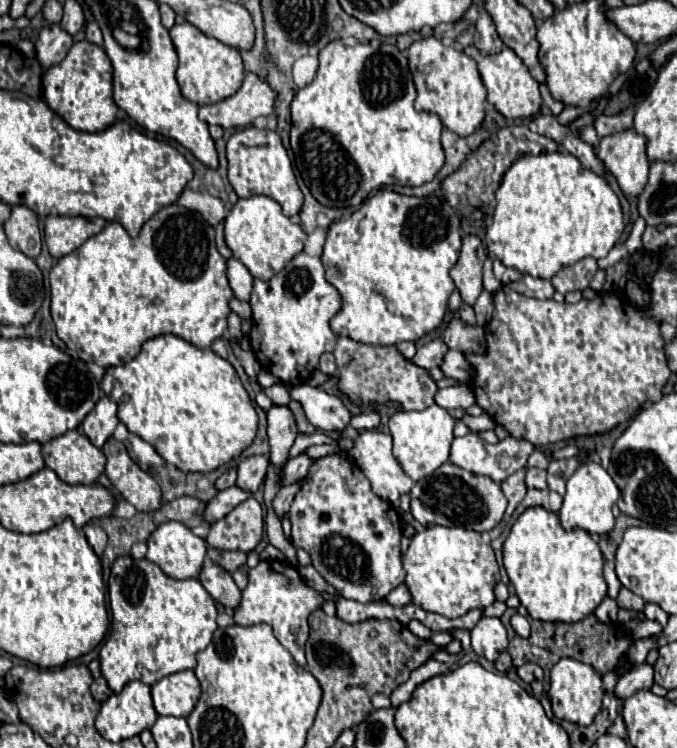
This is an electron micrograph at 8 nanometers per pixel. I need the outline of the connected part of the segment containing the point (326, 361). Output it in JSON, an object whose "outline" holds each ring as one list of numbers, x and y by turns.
{"outline":[[323,354,321,362,319,362,319,370,327,376,333,376,337,372,337,364,335,364,335,356,333,354]]}

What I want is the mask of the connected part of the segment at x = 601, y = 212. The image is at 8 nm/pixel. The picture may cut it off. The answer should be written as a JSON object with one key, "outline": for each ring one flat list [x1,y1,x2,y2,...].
{"outline":[[565,150,537,156,523,154,521,158,517,158,503,174,495,198,497,206,493,224,489,226,485,236,487,250,493,256,497,256,505,266,517,268,519,272,539,278,551,278,561,268,571,266,585,256,593,258,607,256,625,230,619,196,611,190,611,186,601,174,595,174,593,170,585,168,573,154]]}

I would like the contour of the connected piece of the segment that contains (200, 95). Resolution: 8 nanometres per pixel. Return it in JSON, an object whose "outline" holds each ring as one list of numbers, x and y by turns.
{"outline":[[175,24,171,30,171,40,179,56,179,68,177,68,177,82,181,86,181,94,195,102,197,106,215,104,229,96,233,96,239,86,243,84,243,62,237,48,225,46,215,38,205,36,191,24]]}

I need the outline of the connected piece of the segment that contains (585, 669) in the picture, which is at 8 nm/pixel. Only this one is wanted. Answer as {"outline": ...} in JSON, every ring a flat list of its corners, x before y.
{"outline":[[561,658,553,670,551,670,551,690,549,698,553,704,553,714,559,720,569,720,579,726,589,726,595,718,595,714,601,710,601,698,603,698,603,684,601,676,595,672,593,666,579,662,575,658]]}

